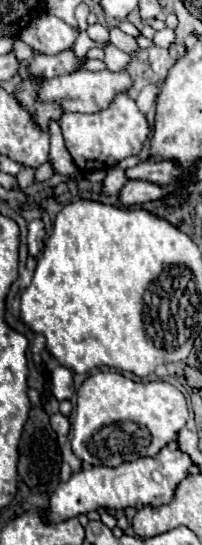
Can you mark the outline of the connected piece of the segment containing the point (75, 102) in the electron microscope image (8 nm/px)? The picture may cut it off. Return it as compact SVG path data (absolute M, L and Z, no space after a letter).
M78 70L74 74L56 76L40 86L40 98L42 100L56 100L62 104L64 112L100 112L112 104L112 100L118 94L126 94L132 88L134 80L128 72L90 72L90 70Z

